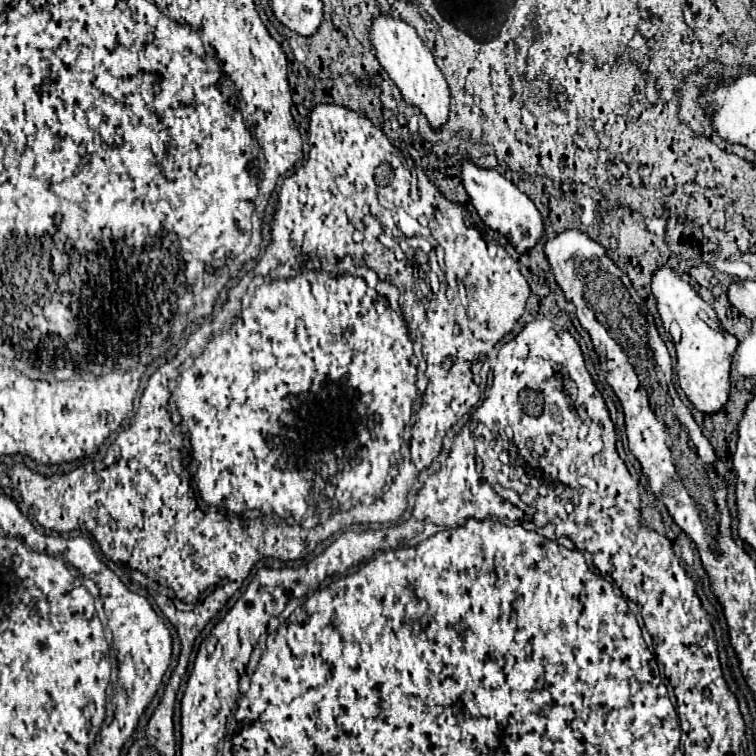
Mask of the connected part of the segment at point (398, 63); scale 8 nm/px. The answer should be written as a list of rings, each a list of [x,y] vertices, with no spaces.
[[[386,12],[374,16],[372,24],[368,26],[368,40],[374,46],[374,54],[380,66],[388,72],[392,82],[400,88],[406,102],[420,108],[420,112],[428,118],[434,128],[440,128],[448,118],[448,104],[450,104],[450,90],[444,80],[444,74],[434,62],[432,50],[422,42],[418,32],[400,18],[392,18]]]

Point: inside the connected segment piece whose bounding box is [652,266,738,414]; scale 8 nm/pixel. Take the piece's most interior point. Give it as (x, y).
(704, 349)

